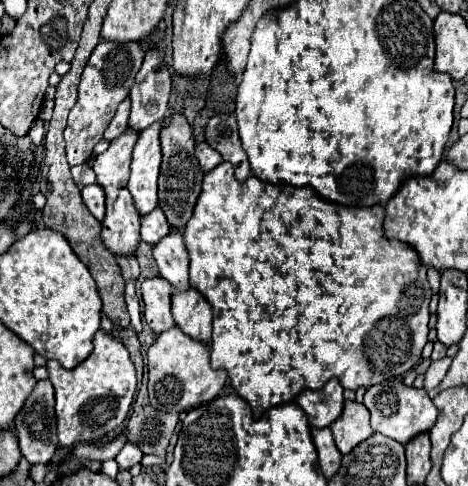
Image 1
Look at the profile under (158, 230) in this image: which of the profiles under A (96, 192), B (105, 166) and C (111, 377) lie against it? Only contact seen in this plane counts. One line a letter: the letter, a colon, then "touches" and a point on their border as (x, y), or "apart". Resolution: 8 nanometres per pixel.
A: apart
B: touches (139, 228)
C: apart

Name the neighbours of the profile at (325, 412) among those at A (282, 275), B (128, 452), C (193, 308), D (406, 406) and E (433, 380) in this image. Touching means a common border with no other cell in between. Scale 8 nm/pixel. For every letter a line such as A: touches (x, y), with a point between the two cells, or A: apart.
A: touches (322, 387)
B: apart
C: apart
D: apart
E: apart

